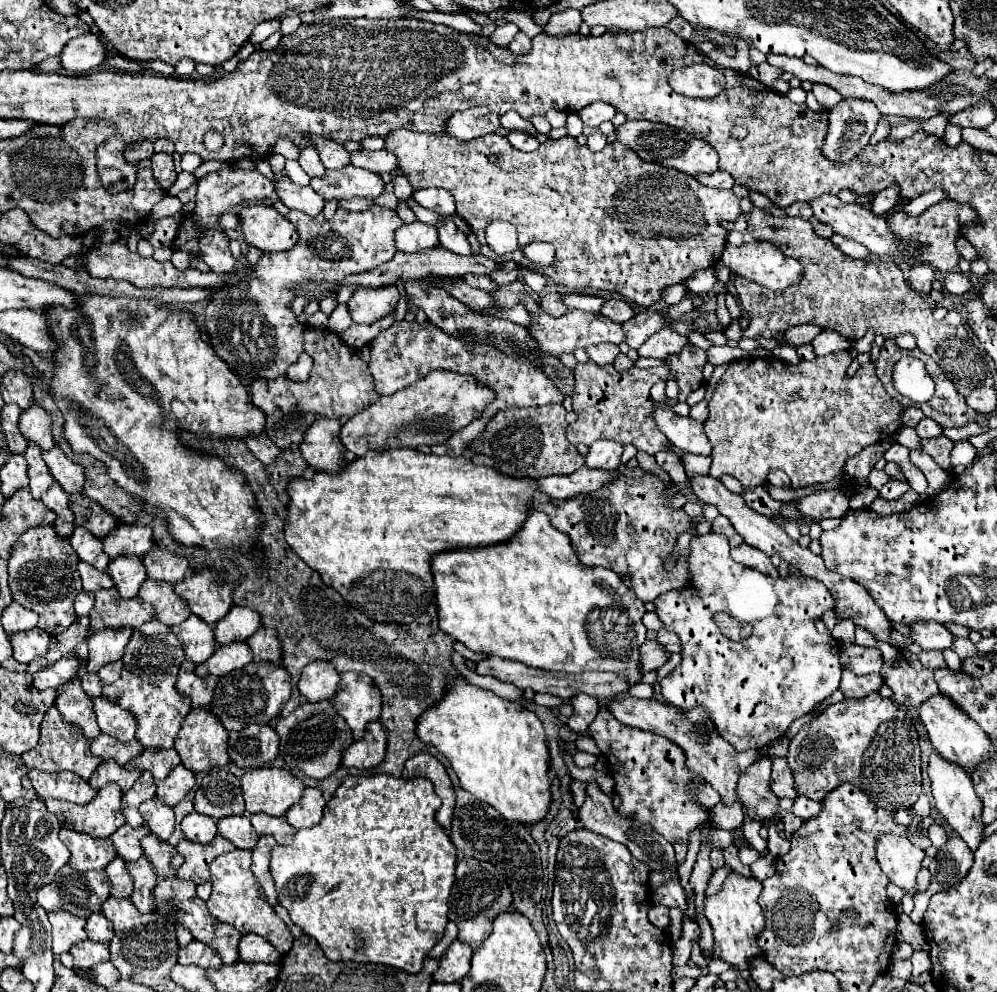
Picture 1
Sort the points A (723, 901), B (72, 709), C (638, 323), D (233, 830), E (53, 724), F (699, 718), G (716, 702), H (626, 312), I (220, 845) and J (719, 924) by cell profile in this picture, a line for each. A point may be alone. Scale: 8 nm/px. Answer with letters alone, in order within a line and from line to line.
A J
B
C
D
E
F
G
H
I

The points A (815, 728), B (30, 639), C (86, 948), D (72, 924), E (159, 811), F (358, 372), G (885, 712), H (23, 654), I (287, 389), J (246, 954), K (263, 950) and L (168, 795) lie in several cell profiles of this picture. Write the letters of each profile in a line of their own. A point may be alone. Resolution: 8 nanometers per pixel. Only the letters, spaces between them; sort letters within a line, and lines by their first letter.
A G
B H
C
D
E
F I
J K
L

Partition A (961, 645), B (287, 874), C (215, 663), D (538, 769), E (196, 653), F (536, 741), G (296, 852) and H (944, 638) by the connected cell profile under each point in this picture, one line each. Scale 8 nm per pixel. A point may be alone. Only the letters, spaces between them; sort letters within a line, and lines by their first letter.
A
B G
C
D F
E
H

